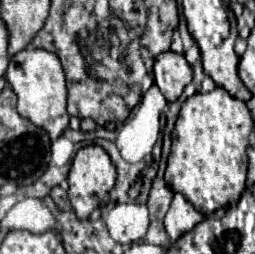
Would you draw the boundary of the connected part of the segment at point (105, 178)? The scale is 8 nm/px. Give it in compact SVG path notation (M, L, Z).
M98 144L84 146L76 152L68 174L68 198L78 218L88 218L116 182L116 168L106 150Z

